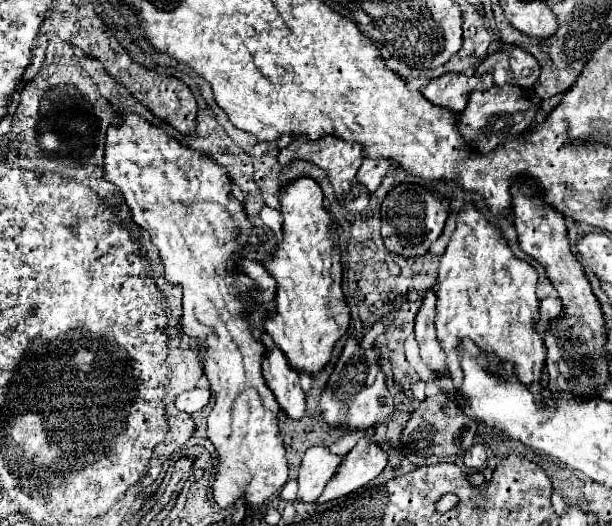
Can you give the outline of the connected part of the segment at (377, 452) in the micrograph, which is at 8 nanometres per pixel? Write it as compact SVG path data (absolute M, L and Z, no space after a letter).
M362 437L354 449L344 457L338 473L326 485L322 497L316 503L334 501L350 495L358 487L376 479L388 463L388 453L370 437Z

